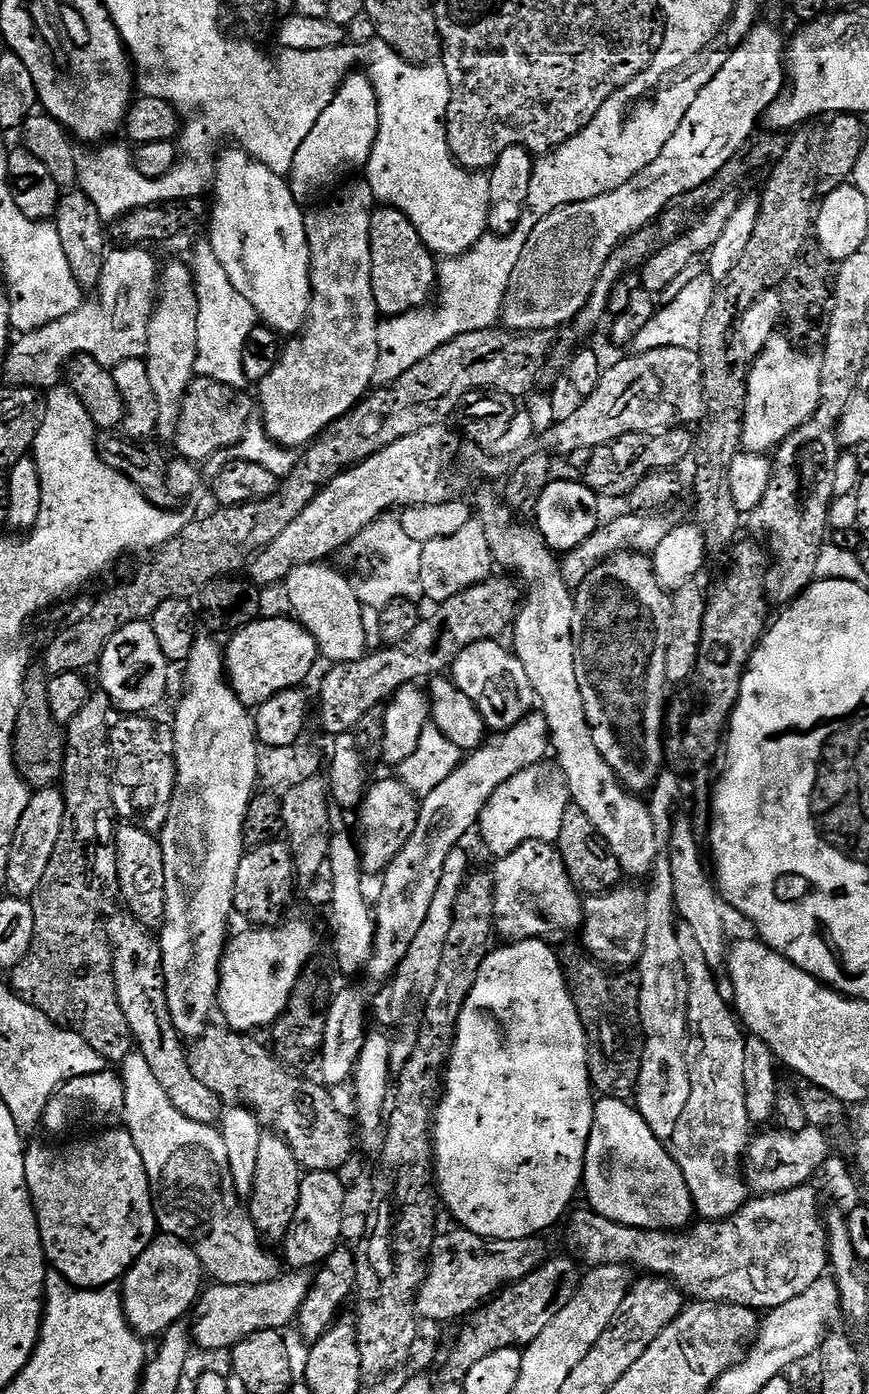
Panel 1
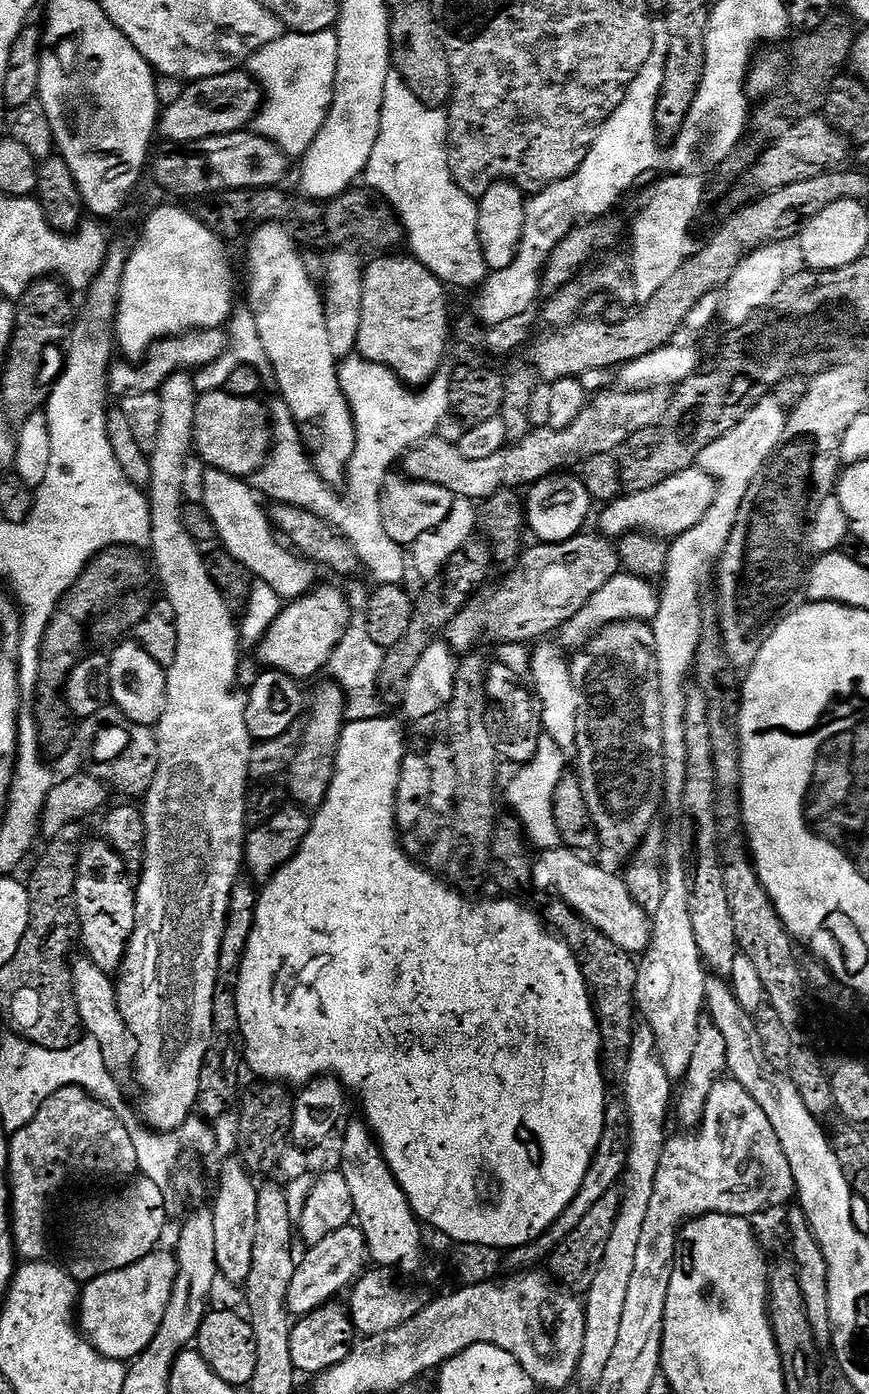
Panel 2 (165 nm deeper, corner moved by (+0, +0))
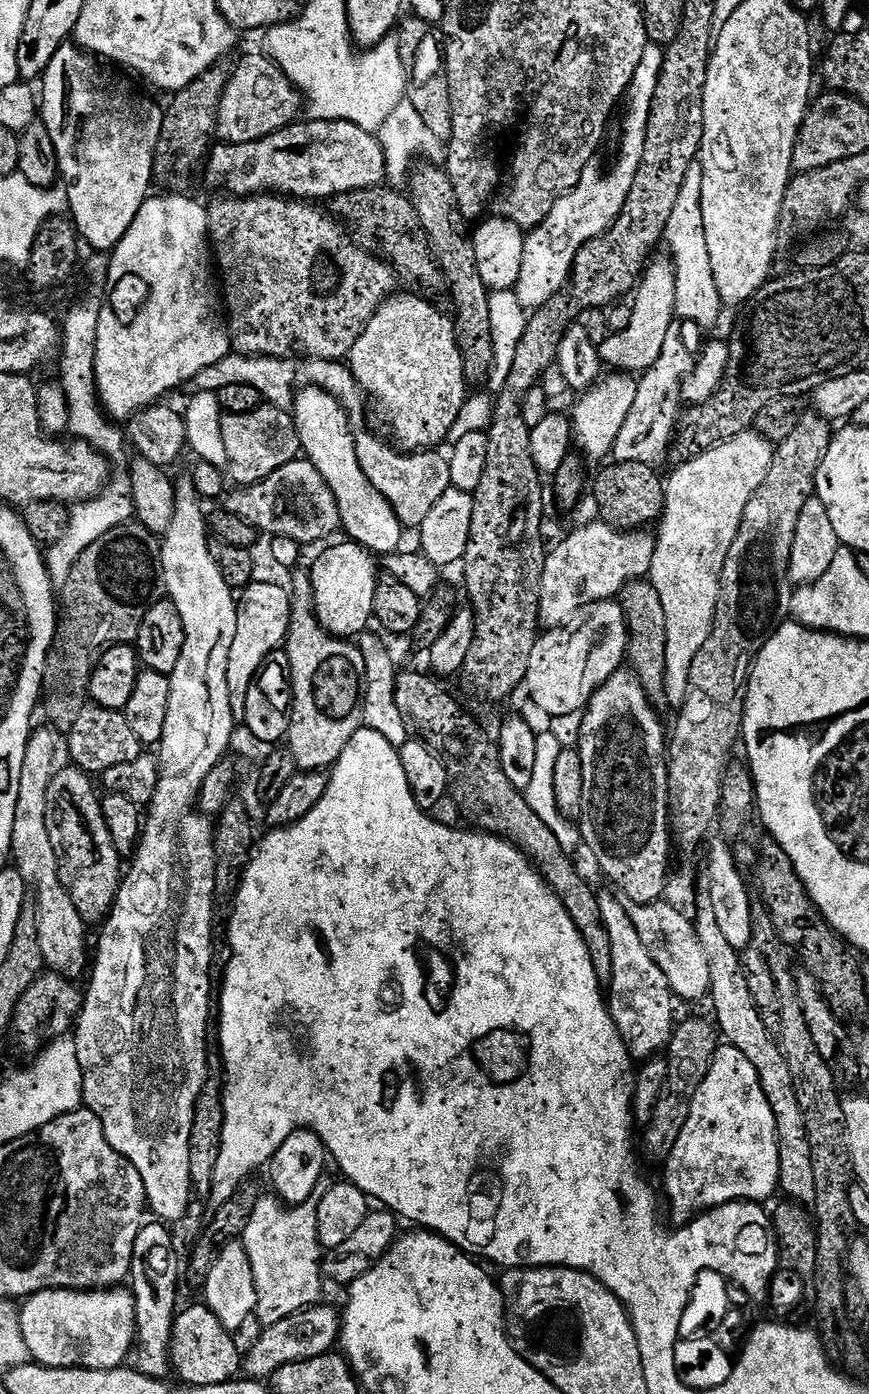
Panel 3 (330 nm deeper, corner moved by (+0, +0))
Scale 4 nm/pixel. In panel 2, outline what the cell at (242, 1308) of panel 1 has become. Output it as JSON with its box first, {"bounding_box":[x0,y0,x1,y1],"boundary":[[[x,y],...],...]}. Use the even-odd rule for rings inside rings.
{"bounding_box":[288,1226,369,1318],"boundary":[[[349,1226],[342,1230],[334,1230],[330,1238],[322,1238],[322,1242],[311,1245],[308,1253],[299,1257],[294,1276],[288,1287],[288,1310],[293,1317],[299,1318],[310,1314],[315,1308],[335,1301],[340,1291],[347,1289],[365,1271],[369,1259],[368,1243],[364,1231],[358,1226]]]}

